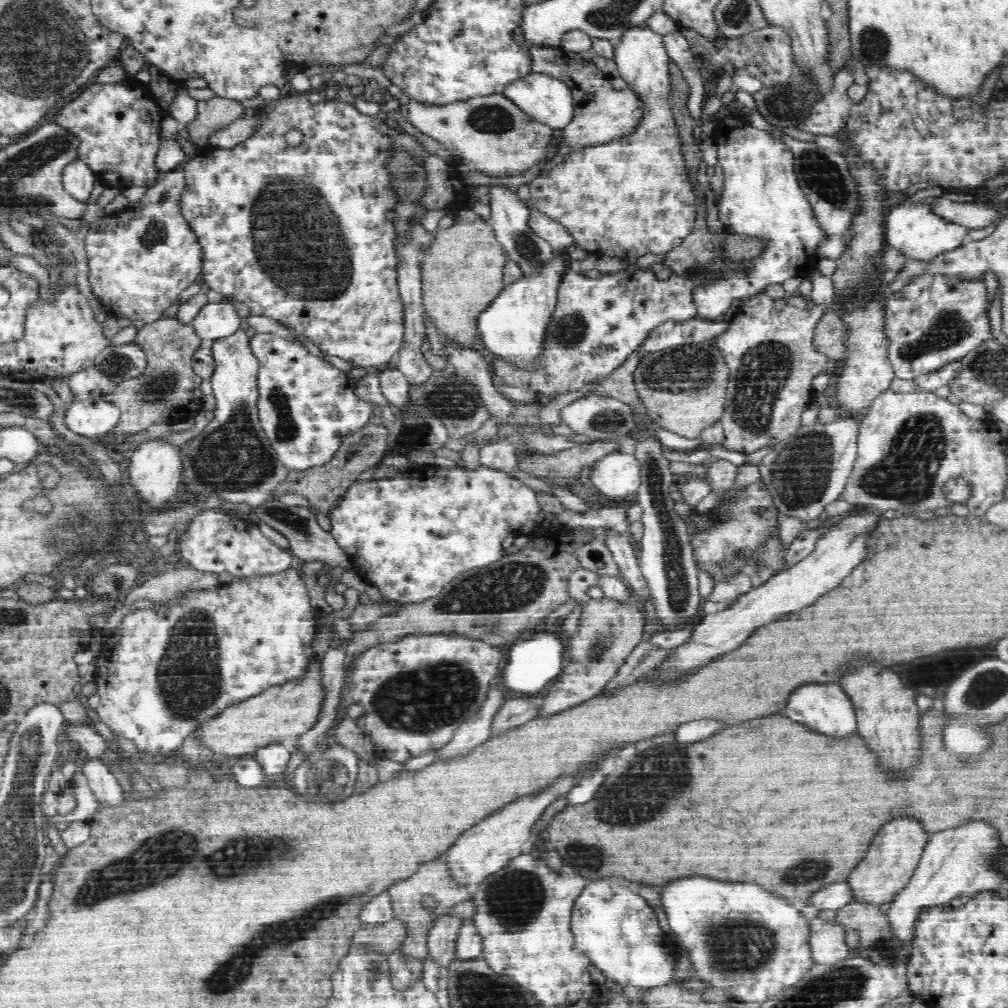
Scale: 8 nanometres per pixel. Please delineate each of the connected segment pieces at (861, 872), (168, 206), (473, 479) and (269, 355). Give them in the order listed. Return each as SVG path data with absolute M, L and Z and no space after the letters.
M898 818L886 824L878 836L872 840L866 858L850 872L847 883L850 885L853 900L866 902L874 906L892 902L914 874L928 836L920 822L910 818Z
M181 168L173 169L160 175L152 186L147 187L139 202L128 203L125 208L118 208L116 212L110 212L89 225L85 236L88 280L92 292L108 314L131 321L154 322L162 318L166 308L176 303L185 288L200 281L202 247L195 242L195 236L191 234L190 227L182 214L179 214L178 208L179 197L185 186L185 176Z
M437 465L420 466L421 478L404 478L404 476L394 476L394 478L382 478L381 480L370 480L361 484L354 483L347 492L344 493L342 504L329 515L332 520L331 535L337 543L344 549L344 552L358 564L358 572L364 581L378 588L386 602L396 603L422 603L435 598L442 593L442 590L449 582L456 578L461 572L479 569L493 562L500 560L505 555L503 542L507 540L509 534L520 533L520 530L529 523L535 522L539 518L541 508L537 501L536 494L532 488L528 488L515 478L510 478L509 474L496 469L480 466L472 472L467 472L462 468L441 469Z
M256 333L249 343L260 365L259 423L286 469L302 471L329 464L344 438L366 426L370 414L387 412L376 403L358 398L354 393L355 378L309 353L304 345L274 333Z

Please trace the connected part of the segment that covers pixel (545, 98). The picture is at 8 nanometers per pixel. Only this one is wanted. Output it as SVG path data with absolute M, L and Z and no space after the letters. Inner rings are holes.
M530 72L518 77L503 89L503 94L534 123L542 123L553 129L561 129L566 124L570 124L571 118L574 117L575 103L570 87L547 74Z

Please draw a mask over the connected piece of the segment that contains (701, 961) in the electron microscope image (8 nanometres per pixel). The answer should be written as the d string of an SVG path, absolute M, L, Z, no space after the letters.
M694 876L694 878L686 878L686 880L674 880L674 884L670 884L670 888L662 888L660 900L662 900L662 910L666 912L670 930L676 934L680 945L691 953L690 962L692 963L692 969L694 969L691 978L706 982L706 984L710 984L714 989L721 989L733 1001L755 1001L762 1004L774 996L781 995L786 988L798 984L817 963L814 962L813 950L810 950L811 931L809 921L804 918L800 910L794 908L793 902L786 902L784 898L772 896L770 892L760 888L758 884L752 884L752 882L726 882L726 884L718 884L716 880L706 880L706 876Z

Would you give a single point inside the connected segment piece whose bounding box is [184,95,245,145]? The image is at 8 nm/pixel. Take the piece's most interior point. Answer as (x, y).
(214, 114)

